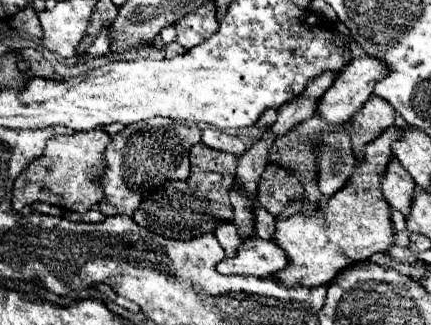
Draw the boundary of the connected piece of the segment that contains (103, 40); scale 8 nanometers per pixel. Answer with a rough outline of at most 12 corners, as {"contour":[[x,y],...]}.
{"contour":[[109,27],[87,49],[87,61],[109,53]]}

